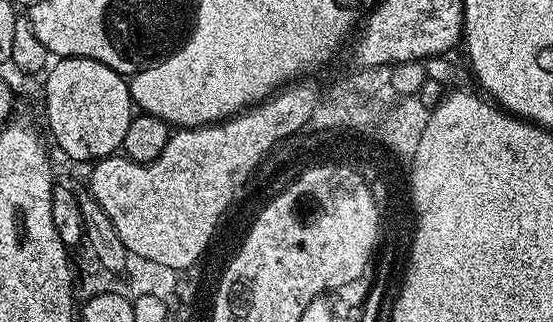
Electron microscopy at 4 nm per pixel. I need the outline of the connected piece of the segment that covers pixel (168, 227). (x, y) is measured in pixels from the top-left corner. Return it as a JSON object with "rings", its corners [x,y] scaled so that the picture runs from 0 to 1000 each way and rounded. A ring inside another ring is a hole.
{"rings":[[[559,255],[524,258],[495,286],[485,311],[459,323],[456,335],[416,360],[410,373],[373,385],[369,398],[329,398],[315,407],[302,453],[295,453],[295,478],[288,478],[288,491],[280,491],[271,509],[242,509],[222,478],[192,484],[188,497],[174,500],[166,512],[168,537],[161,547],[157,593],[186,646],[233,789],[269,801],[293,826],[309,823],[322,845],[342,839],[360,807],[358,783],[367,780],[385,693],[414,624],[421,581],[465,506],[474,466],[499,432],[497,416],[503,407],[557,351],[575,264],[566,255],[552,258]]]}

